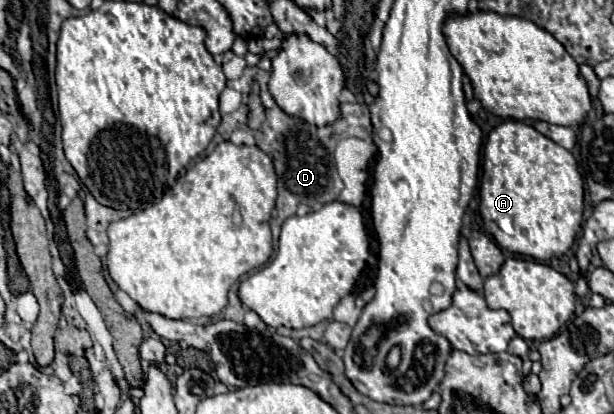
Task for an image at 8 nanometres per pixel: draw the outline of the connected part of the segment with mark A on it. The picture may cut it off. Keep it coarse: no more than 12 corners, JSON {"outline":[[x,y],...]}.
{"outline":[[507,120],[479,212],[501,249],[561,258],[583,220],[569,150]]}

